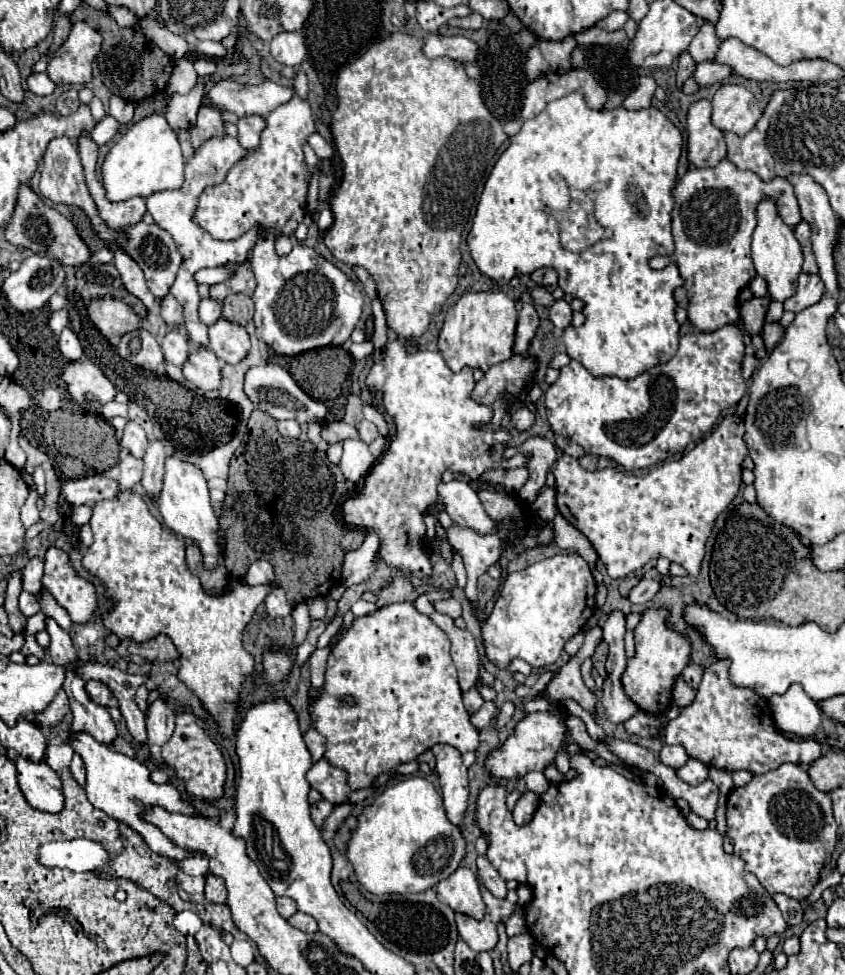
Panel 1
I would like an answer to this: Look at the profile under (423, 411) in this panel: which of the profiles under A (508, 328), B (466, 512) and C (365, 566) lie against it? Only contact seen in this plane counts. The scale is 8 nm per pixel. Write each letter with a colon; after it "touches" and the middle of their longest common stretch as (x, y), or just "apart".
A: touches (449, 367)
B: touches (437, 490)
C: touches (377, 535)

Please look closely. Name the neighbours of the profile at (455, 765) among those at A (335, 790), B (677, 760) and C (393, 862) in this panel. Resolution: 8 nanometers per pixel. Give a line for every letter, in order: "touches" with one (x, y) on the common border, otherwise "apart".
A: apart
B: apart
C: touches (445, 810)

